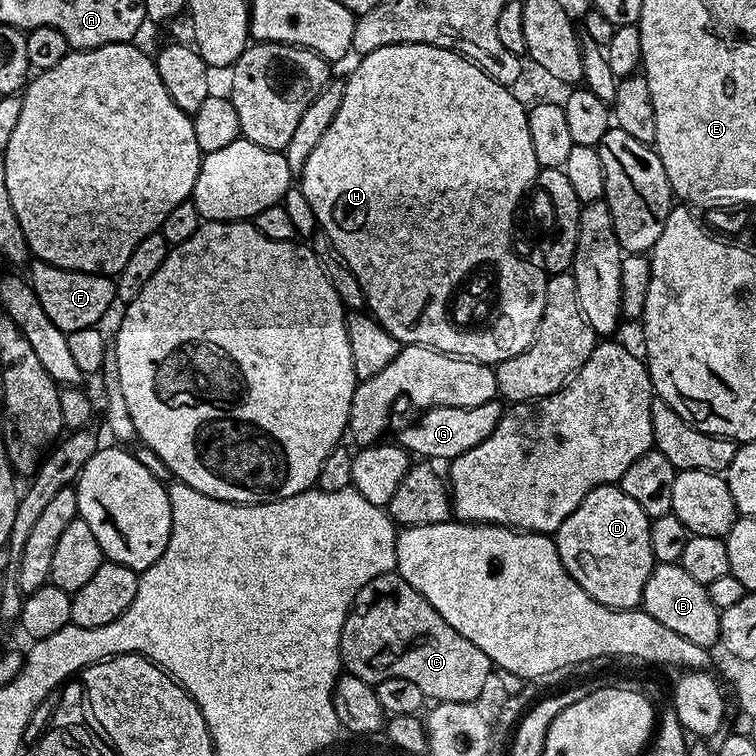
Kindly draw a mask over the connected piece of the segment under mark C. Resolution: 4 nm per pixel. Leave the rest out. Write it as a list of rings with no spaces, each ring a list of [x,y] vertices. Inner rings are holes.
[[[393,570],[366,582],[362,590],[352,603],[352,609],[348,612],[346,622],[342,626],[340,635],[340,663],[343,671],[349,676],[362,678],[362,682],[376,685],[386,678],[406,678],[415,682],[425,698],[432,702],[458,702],[459,704],[470,704],[479,701],[484,687],[488,684],[488,675],[494,672],[494,665],[470,638],[462,638],[410,582],[401,578],[400,573]]]

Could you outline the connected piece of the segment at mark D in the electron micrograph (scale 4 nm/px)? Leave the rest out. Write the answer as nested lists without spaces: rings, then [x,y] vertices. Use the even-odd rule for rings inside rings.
[[[603,484],[586,498],[558,526],[554,534],[558,558],[562,558],[562,566],[598,602],[607,608],[632,610],[643,601],[646,590],[646,578],[650,578],[654,567],[652,547],[650,546],[650,526],[652,520],[616,484]]]

